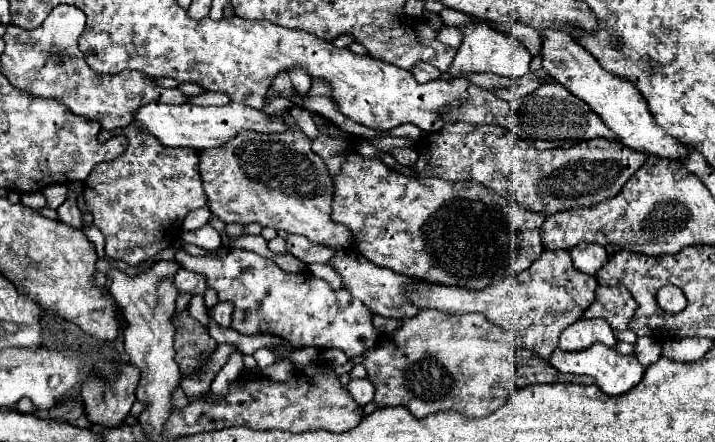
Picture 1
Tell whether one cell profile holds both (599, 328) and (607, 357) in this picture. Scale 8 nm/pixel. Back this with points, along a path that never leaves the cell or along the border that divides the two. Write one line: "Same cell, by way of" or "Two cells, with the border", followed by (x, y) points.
Two cells, with the border (559, 347), (568, 352), (586, 350), (586, 348), (591, 348), (597, 343), (615, 348)

